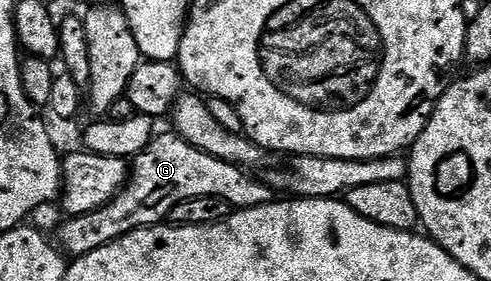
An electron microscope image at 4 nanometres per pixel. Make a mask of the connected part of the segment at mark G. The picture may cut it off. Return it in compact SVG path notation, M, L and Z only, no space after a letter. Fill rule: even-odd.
M167 133L159 134L148 144L145 151L135 155L130 169L130 178L126 180L125 187L118 192L117 197L108 205L96 209L87 215L75 215L67 218L66 224L62 227L62 243L60 247L67 256L77 257L87 255L128 233L132 233L141 227L156 227L165 224L169 220L172 209L180 205L180 201L192 201L192 197L220 197L228 201L231 208L243 211L259 207L265 203L273 203L276 199L276 192L269 182L253 179L249 170L232 165L228 161L220 161L184 141L179 135Z

